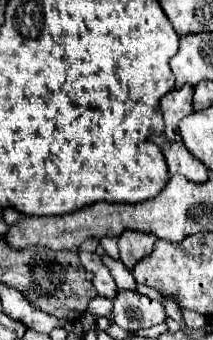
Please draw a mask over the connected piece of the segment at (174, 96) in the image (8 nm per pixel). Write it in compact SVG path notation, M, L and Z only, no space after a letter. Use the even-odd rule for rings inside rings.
M182 86L182 88L168 92L160 100L160 108L164 114L164 124L166 124L164 134L166 134L166 140L170 140L170 142L176 138L178 122L184 116L192 114L192 92L194 92L192 86Z

